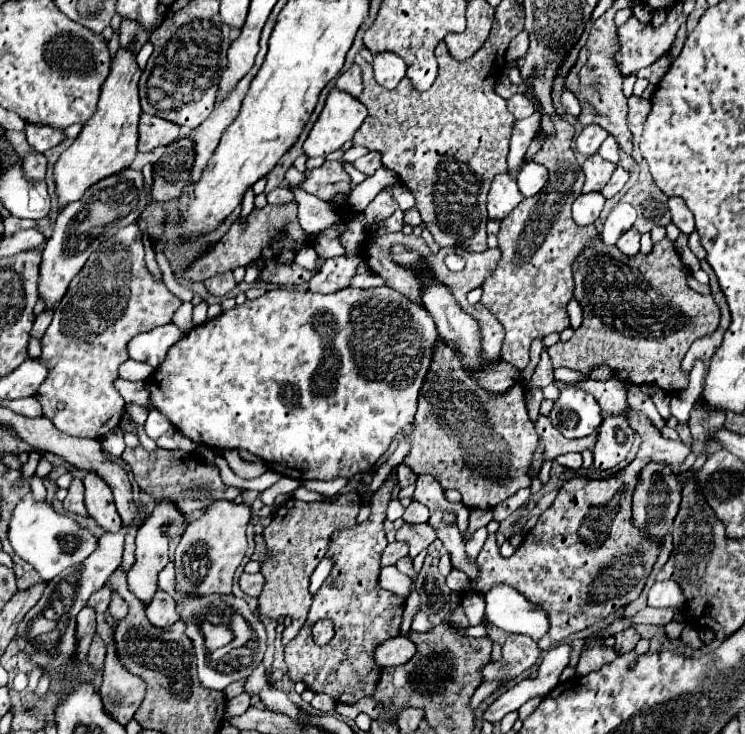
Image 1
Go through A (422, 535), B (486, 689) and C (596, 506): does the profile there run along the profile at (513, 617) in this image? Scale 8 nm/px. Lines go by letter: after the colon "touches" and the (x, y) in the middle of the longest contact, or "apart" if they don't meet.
A: apart
B: apart
C: touches (525, 599)

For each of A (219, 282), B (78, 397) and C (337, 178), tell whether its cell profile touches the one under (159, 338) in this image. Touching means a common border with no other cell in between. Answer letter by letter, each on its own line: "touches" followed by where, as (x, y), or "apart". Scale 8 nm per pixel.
A: apart
B: touches (139, 334)
C: apart

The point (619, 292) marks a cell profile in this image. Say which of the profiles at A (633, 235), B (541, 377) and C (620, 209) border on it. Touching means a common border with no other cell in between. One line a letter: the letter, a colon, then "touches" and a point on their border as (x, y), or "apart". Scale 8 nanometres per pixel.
A: touches (626, 254)
B: touches (549, 359)
C: touches (605, 242)

